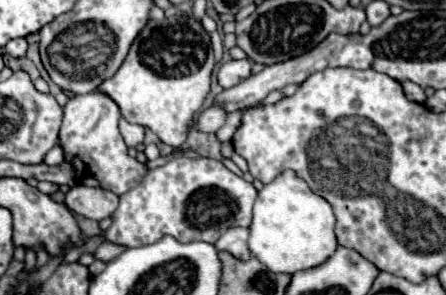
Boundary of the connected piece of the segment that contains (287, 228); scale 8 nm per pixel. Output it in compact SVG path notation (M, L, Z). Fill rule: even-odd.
M282 171L274 181L266 183L262 191L258 191L248 249L250 253L272 273L296 273L302 269L310 269L320 265L334 253L338 247L334 235L336 217L326 199L312 193L306 181L302 181L294 171Z

